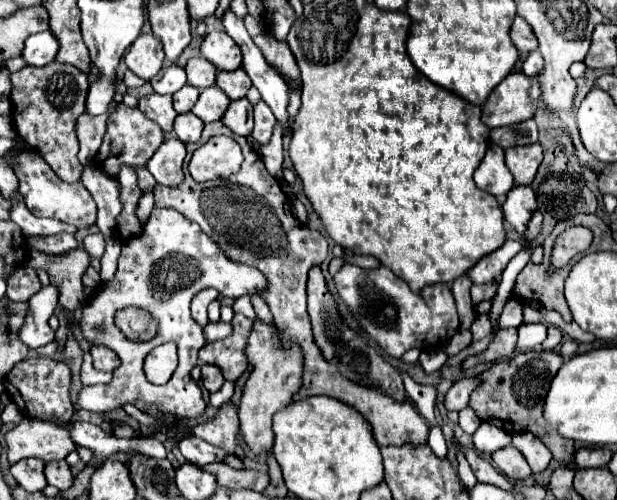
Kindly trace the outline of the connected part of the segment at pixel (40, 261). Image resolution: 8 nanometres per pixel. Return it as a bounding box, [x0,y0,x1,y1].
[26,249,90,309]

